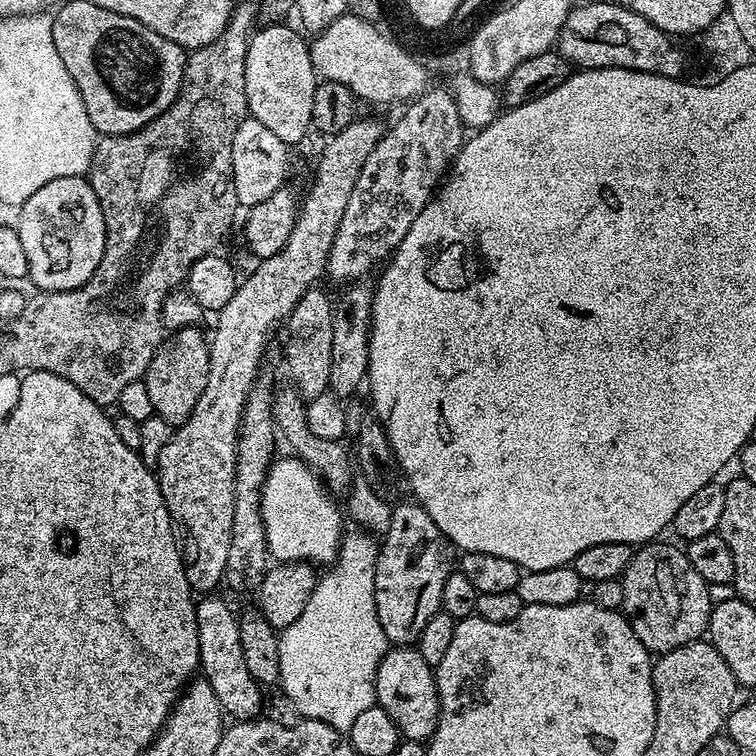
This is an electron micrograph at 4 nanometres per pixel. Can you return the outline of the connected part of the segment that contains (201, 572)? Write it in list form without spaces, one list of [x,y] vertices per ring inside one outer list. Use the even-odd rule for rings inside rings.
[[[376,118],[369,119],[354,119],[350,122],[350,126],[346,126],[346,130],[338,130],[338,134],[327,137],[323,141],[324,149],[320,152],[320,161],[316,164],[316,177],[312,180],[312,189],[308,192],[308,197],[303,197],[302,203],[298,208],[298,215],[296,218],[296,225],[294,230],[290,230],[290,238],[286,242],[286,246],[282,246],[282,250],[278,250],[278,254],[274,254],[270,258],[260,260],[257,263],[257,268],[249,274],[248,277],[241,279],[237,283],[234,290],[234,298],[230,298],[230,302],[226,302],[226,306],[222,306],[222,310],[215,313],[214,320],[216,320],[216,329],[210,332],[210,343],[208,345],[208,353],[210,354],[210,374],[206,378],[206,390],[202,390],[202,398],[198,398],[198,406],[194,406],[194,410],[190,414],[190,418],[186,418],[184,424],[179,425],[173,431],[170,442],[166,442],[162,454],[158,458],[155,467],[158,469],[158,479],[160,482],[160,489],[162,490],[162,498],[168,507],[168,513],[172,519],[175,531],[178,533],[178,543],[180,546],[180,557],[184,563],[186,570],[186,582],[190,582],[193,593],[196,594],[212,594],[217,591],[216,587],[221,587],[224,579],[224,571],[226,570],[226,558],[230,551],[230,538],[234,530],[234,474],[236,473],[236,447],[238,446],[238,438],[240,437],[240,423],[242,422],[242,414],[246,406],[246,398],[250,394],[250,390],[258,383],[258,376],[256,371],[260,368],[260,358],[264,354],[264,347],[268,344],[268,339],[272,336],[272,331],[276,327],[281,327],[282,321],[290,315],[294,310],[294,306],[298,306],[298,302],[302,298],[302,294],[309,292],[311,288],[317,283],[319,276],[323,277],[328,271],[328,259],[330,258],[330,250],[334,246],[334,234],[338,234],[338,226],[342,222],[342,214],[346,214],[346,202],[350,202],[350,190],[354,190],[354,182],[358,182],[358,174],[362,174],[362,166],[366,166],[366,158],[370,158],[370,150],[374,150],[374,146],[378,146],[378,142],[384,137],[386,131],[385,125],[380,125]]]

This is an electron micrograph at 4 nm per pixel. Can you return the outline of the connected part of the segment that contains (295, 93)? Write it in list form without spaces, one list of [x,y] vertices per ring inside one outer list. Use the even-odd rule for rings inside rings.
[[[287,23],[265,24],[259,30],[253,31],[246,50],[246,102],[248,103],[248,116],[251,119],[262,122],[262,126],[268,127],[269,130],[277,137],[282,138],[282,142],[289,146],[295,146],[300,139],[312,128],[312,111],[314,110],[314,90],[318,83],[316,67],[312,64],[312,49],[309,41],[303,40],[298,33],[292,28],[287,28]]]

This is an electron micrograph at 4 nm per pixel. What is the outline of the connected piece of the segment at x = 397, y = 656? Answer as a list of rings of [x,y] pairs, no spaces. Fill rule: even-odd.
[[[389,647],[376,671],[376,704],[390,714],[390,722],[394,722],[403,739],[431,740],[440,717],[436,674],[415,647]]]

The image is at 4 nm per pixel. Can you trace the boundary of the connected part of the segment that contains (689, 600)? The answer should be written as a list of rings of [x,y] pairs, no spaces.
[[[660,543],[637,547],[619,581],[620,596],[624,599],[622,611],[634,634],[653,654],[663,654],[701,639],[707,633],[714,603],[708,593],[710,585],[690,566],[687,551],[679,552],[672,544]]]

